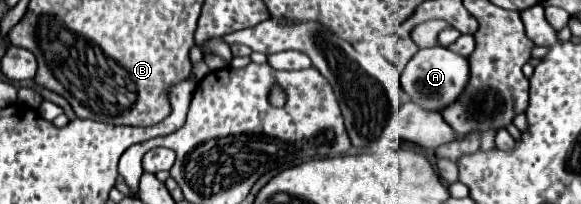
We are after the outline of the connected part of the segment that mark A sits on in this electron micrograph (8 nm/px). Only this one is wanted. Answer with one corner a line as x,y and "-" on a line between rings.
445,47
419,49
413,55
413,59
407,63
407,67
401,75
401,85
403,85
405,93
411,97
411,101
429,111
439,111
447,105
451,105
461,95
461,89
467,85
467,81
469,81
467,59

